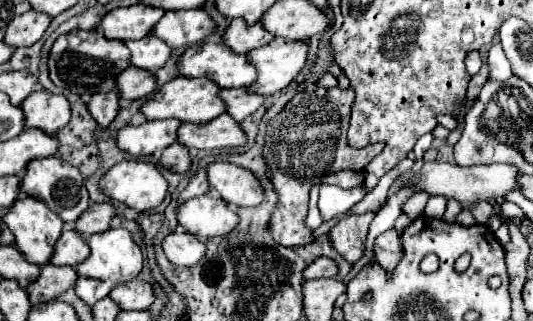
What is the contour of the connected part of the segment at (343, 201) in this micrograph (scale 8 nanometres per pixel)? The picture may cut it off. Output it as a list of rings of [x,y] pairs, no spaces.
[[[321,184],[319,188],[319,210],[323,220],[329,220],[337,214],[347,212],[353,204],[357,204],[359,200],[365,198],[365,186],[355,186],[349,190],[343,190],[339,186],[331,186],[331,184]]]

